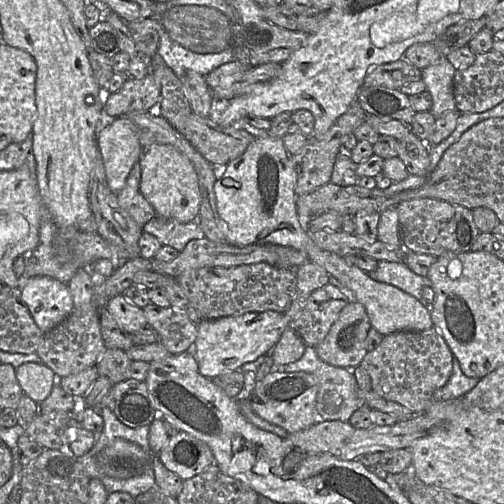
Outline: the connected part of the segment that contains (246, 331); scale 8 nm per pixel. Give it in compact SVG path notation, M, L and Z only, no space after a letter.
M250 312L238 316L202 320L197 325L197 338L191 345L191 355L197 361L201 375L207 379L234 370L273 349L284 330L289 327L284 313Z

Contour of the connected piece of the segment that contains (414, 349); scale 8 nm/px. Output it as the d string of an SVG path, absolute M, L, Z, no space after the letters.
M431 327L420 332L396 332L384 336L374 350L367 352L360 366L368 372L373 392L419 414L428 410L433 393L450 379L453 357L439 331Z

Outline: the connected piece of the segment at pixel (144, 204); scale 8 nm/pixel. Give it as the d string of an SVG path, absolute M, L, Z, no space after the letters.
M136 162L127 176L124 187L116 194L118 204L140 226L156 217L149 202L140 192L141 168Z

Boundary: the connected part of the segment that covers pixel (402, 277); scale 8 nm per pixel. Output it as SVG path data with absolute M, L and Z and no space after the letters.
M378 261L376 269L368 275L377 282L393 285L410 294L432 313L433 304L426 301L422 295L423 287L430 286L426 276L415 274L404 263L389 261Z

